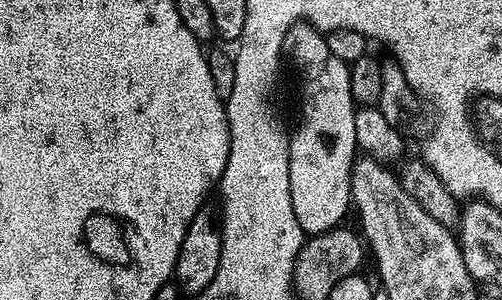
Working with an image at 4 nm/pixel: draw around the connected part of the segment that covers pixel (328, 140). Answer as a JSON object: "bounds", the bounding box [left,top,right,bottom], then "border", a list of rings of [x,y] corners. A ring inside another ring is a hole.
{"bounds":[283,23,358,235],"border":[[[297,23],[295,25],[292,25],[290,27],[290,31],[286,35],[286,39],[284,40],[284,48],[283,52],[286,54],[287,60],[288,57],[290,60],[292,60],[292,65],[294,68],[296,68],[296,73],[298,76],[300,76],[300,122],[296,125],[296,130],[291,130],[290,133],[290,140],[288,143],[288,154],[290,155],[290,203],[294,203],[294,215],[298,219],[298,227],[302,227],[302,231],[305,233],[305,235],[315,235],[317,233],[325,233],[326,231],[330,231],[331,229],[337,228],[341,224],[340,221],[343,219],[344,216],[347,215],[348,209],[350,213],[350,206],[352,205],[352,164],[356,162],[358,159],[358,146],[356,143],[356,132],[354,131],[354,119],[356,118],[356,111],[357,111],[357,103],[352,98],[352,92],[350,91],[350,66],[346,64],[345,61],[342,59],[338,59],[335,57],[335,55],[330,55],[330,47],[328,46],[328,38],[325,36],[325,34],[321,33],[319,29],[316,29],[313,27],[313,25],[307,24],[307,23]]]}

